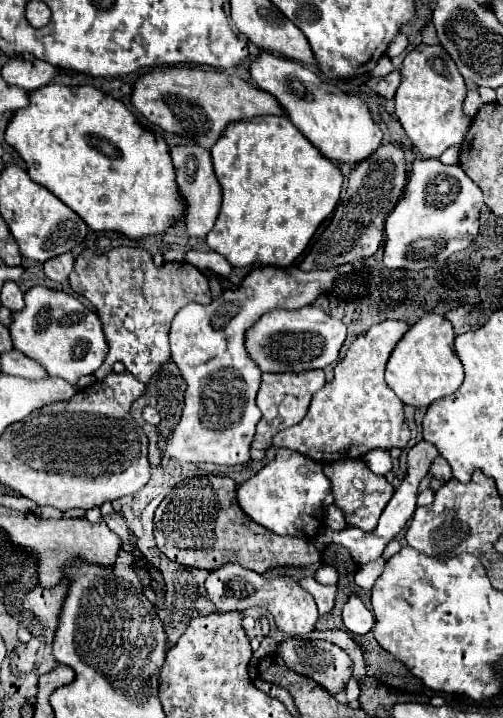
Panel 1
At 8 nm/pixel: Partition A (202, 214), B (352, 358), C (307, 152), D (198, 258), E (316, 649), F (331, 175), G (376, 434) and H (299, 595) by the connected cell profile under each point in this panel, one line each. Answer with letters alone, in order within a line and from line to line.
A
B G
C F
D
E
H

